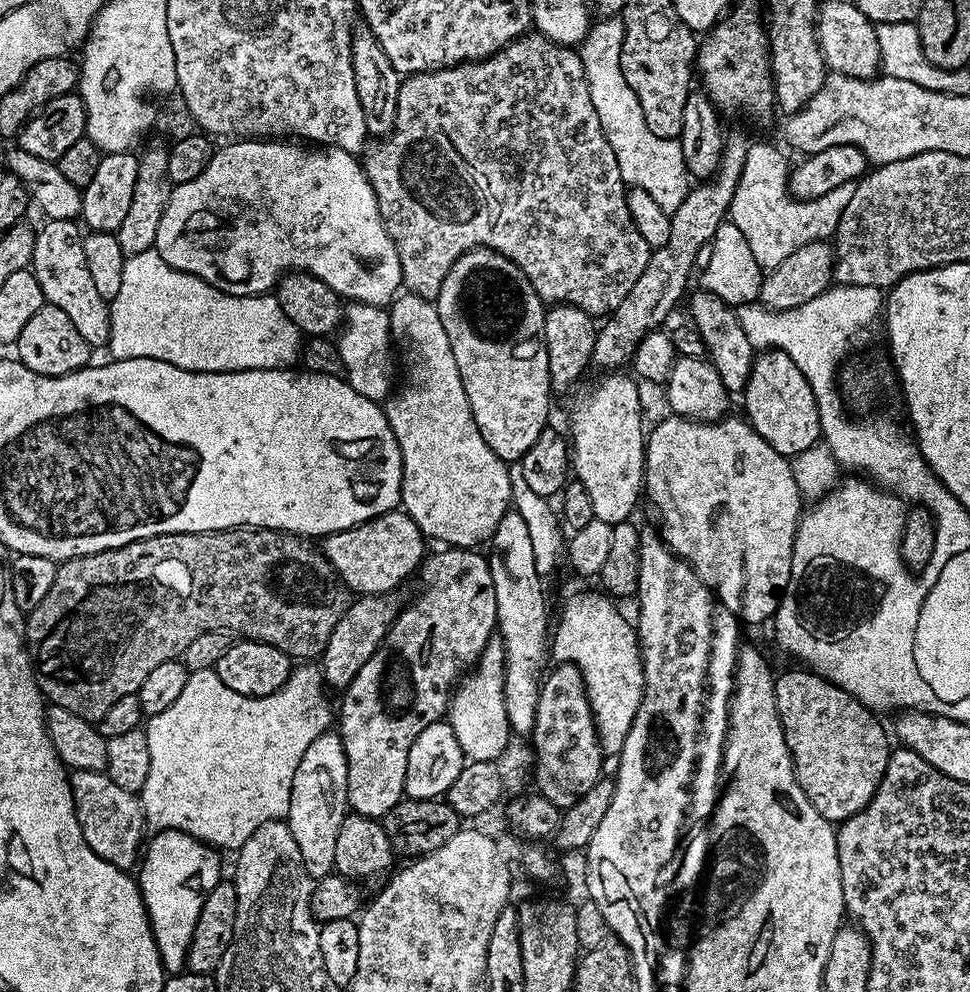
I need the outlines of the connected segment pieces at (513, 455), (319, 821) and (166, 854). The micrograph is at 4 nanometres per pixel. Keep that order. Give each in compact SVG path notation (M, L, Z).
M471 248L463 252L450 266L450 274L442 282L442 290L435 298L438 318L450 338L450 350L454 350L454 362L458 362L458 374L478 426L478 434L486 438L486 446L505 462L519 462L534 446L538 434L549 427L548 407L554 393L550 382L550 366L544 345L544 314L546 305L530 286L530 278L502 254L492 248Z
M329 730L310 742L306 754L302 754L302 762L298 762L298 770L294 770L286 817L288 829L298 844L309 876L323 878L335 869L334 842L338 842L338 830L344 825L348 811L346 750L340 741L339 731Z
M173 828L157 831L153 836L156 837L147 841L138 864L138 883L164 971L175 974L185 971L194 926L198 926L198 914L202 914L202 902L206 902L210 890L222 879L221 853L212 845Z

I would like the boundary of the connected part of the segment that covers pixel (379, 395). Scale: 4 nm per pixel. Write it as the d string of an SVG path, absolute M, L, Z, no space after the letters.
M349 303L344 310L342 327L335 341L344 363L344 376L351 388L362 398L377 402L387 401L394 391L392 379L396 376L396 360L392 357L394 333L390 326L388 308L378 304Z

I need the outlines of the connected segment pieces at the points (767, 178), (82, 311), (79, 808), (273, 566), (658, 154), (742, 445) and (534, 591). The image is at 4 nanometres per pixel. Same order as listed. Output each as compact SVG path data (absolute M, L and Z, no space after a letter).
M749 143L746 166L738 182L734 201L734 221L754 256L754 262L763 270L781 264L798 246L806 246L815 240L827 241L835 233L842 218L842 210L854 195L857 181L842 182L821 196L810 200L798 200L788 190L790 163L772 144Z
M49 220L36 232L34 254L30 265L33 274L38 278L38 286L42 286L45 301L69 316L70 322L78 329L78 334L86 338L93 349L100 350L107 345L110 338L109 301L98 294L94 281L90 279L90 269L86 266L86 254L82 251L84 236L80 232L81 225L76 220Z
M72 772L70 779L78 826L82 826L82 838L86 838L90 850L114 866L125 870L135 869L146 840L144 807L140 805L139 795L122 790L122 786L110 782L104 772Z
M245 526L242 528L224 528L220 532L175 532L174 534L166 534L165 536L151 536L145 540L135 540L126 546L118 546L117 548L107 548L101 552L94 554L86 554L85 556L76 556L73 560L63 561L57 567L54 574L54 583L50 585L50 591L47 592L46 598L42 598L42 602L38 602L38 606L34 606L32 612L27 613L26 616L26 647L28 655L31 659L33 669L36 674L36 684L39 686L41 692L44 694L45 701L48 704L57 704L58 706L66 706L66 710L70 710L73 714L78 714L78 718L86 718L93 722L99 722L102 714L106 714L106 710L110 710L110 706L114 706L114 702L118 702L118 698L126 698L127 696L135 696L140 691L142 682L146 682L150 670L154 670L158 666L162 666L162 662L170 662L177 658L183 657L186 646L190 646L190 642L194 642L194 638L199 638L202 634L207 632L227 632L236 638L243 638L245 640L256 640L259 644L269 644L278 650L282 650L287 656L295 658L300 662L312 662L317 659L323 652L327 642L330 641L330 636L334 631L338 620L342 618L350 603L350 593L348 587L340 581L340 576L330 566L330 562L324 556L323 551L319 547L316 548L311 539L305 538L294 532L282 532L276 526Z
M617 14L603 17L598 20L598 23L595 21L581 41L578 51L582 58L583 68L586 70L591 102L594 103L594 108L598 112L598 120L618 161L619 174L625 185L644 189L662 210L670 214L685 201L686 194L692 188L685 166L685 156L682 154L679 140L660 138L658 134L651 133L650 128L646 126L645 114L642 113L642 106L638 103L638 96L634 94L634 90L631 90L630 84L626 82L624 71L621 68L621 48L624 40L624 20L621 15Z
M668 414L668 417L649 431L646 436L646 447L644 450L644 492L646 500L656 507L660 515L660 528L662 539L681 560L685 560L689 566L698 574L698 578L709 588L713 596L719 600L721 606L735 614L736 619L748 624L760 624L763 620L771 621L776 614L776 607L780 604L780 596L786 590L790 582L790 562L794 554L794 538L796 528L800 524L802 515L802 497L798 485L791 473L789 457L778 454L766 438L762 438L752 429L747 419L728 420L721 418L711 422L706 420L689 420L686 416Z
M510 508L506 514L502 516L502 521L498 522L498 526L495 527L495 532L492 538L488 542L490 550L487 551L488 565L491 570L491 577L494 581L494 592L495 592L495 606L496 606L496 622L497 622L497 633L498 638L503 642L504 648L504 705L506 706L506 714L509 729L516 735L527 737L531 735L534 724L534 714L537 713L537 700L540 697L540 685L542 683L542 677L545 671L544 664L546 658L548 660L548 641L550 638L550 626L548 630L548 614L546 612L546 598L542 590L542 584L544 584L543 577L541 577L534 567L534 553L531 543L531 537L529 535L529 529L518 512Z

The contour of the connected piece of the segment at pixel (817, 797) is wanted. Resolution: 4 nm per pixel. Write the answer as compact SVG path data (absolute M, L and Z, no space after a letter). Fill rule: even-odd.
M800 668L775 677L778 718L784 727L786 746L792 755L792 768L796 771L798 786L802 786L806 798L810 798L814 810L818 810L822 818L843 822L858 814L874 798L886 774L886 762L890 755L888 736L880 725L881 717L861 700L855 700L846 690L825 680L820 673Z

